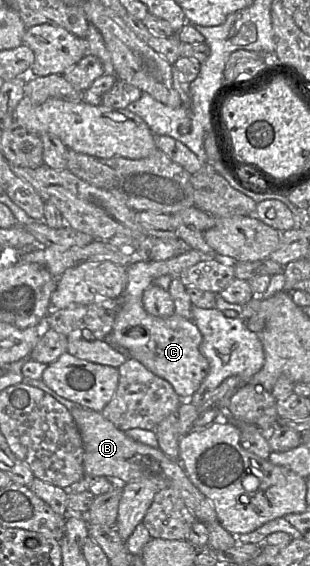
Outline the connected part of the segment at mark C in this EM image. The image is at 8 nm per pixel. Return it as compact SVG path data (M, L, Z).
M189 249L166 260L145 260L127 267L127 284L119 299L117 312L111 333L104 339L114 346L116 337L123 345L127 358L140 362L153 374L171 384L177 395L183 400L193 396L208 374L209 363L201 352L202 335L192 320L173 314L169 317L156 317L146 312L142 297L153 281L163 275L178 276L183 270L204 259L214 259L214 255L204 255Z

